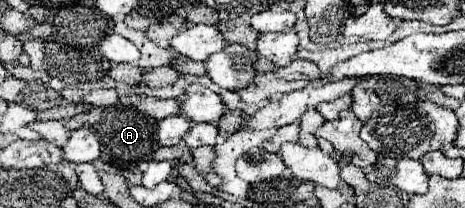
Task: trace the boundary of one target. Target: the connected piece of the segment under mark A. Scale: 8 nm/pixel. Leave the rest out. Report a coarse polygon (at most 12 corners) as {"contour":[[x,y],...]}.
{"contour":[[122,103],[76,121],[102,139],[94,167],[140,185],[156,119]]}

